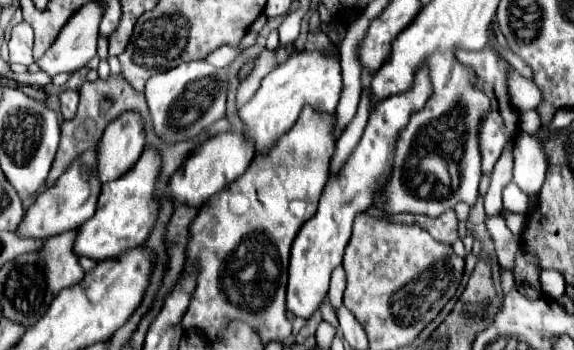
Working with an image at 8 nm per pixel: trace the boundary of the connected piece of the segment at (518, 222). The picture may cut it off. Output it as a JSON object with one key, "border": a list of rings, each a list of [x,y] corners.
{"border":[[[507,213],[507,217],[505,217],[505,223],[507,223],[507,227],[513,231],[513,235],[519,235],[519,233],[523,231],[525,215],[513,215],[513,213]]]}

